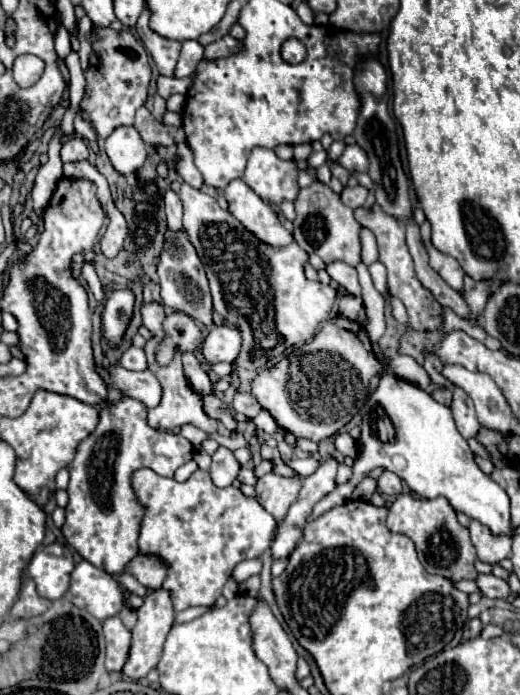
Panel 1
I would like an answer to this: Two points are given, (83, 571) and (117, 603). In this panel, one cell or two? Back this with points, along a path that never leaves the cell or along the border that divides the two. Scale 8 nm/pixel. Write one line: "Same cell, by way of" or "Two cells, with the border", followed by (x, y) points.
Same cell, by way of (90, 582), (117, 600)

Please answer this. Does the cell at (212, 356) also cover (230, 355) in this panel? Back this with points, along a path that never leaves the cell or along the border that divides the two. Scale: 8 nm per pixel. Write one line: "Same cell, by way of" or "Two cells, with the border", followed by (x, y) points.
Same cell, by way of (220, 352)

